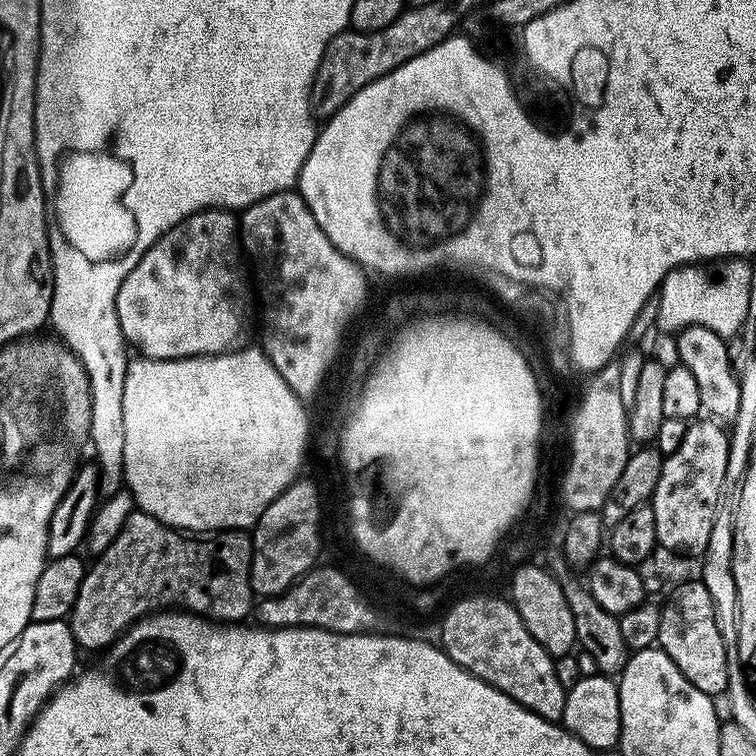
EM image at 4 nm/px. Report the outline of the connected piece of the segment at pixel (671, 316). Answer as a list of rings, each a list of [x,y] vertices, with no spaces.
[[[733,258],[731,260],[725,260],[719,265],[720,268],[717,272],[707,272],[707,267],[698,264],[689,264],[683,268],[675,268],[670,274],[666,274],[666,278],[660,284],[658,289],[658,295],[660,297],[660,303],[658,305],[658,318],[656,319],[656,328],[659,331],[669,332],[669,334],[675,334],[681,332],[684,328],[689,328],[690,326],[702,326],[706,330],[714,330],[714,334],[723,336],[725,338],[731,338],[741,331],[740,327],[743,324],[747,325],[749,323],[748,311],[750,310],[750,282],[751,282],[751,272],[754,269],[753,265],[749,263],[747,259],[744,258]]]

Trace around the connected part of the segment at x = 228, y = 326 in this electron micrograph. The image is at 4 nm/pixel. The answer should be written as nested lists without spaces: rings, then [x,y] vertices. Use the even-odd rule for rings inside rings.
[[[228,210],[195,212],[194,215],[186,217],[181,224],[174,226],[166,234],[159,236],[154,242],[154,246],[150,246],[150,250],[146,250],[146,254],[138,262],[138,266],[134,266],[134,270],[130,270],[130,274],[126,274],[126,278],[118,290],[118,298],[116,299],[118,322],[122,326],[122,334],[125,341],[135,351],[137,348],[137,353],[140,356],[149,356],[152,360],[177,360],[178,358],[186,358],[187,356],[217,356],[223,352],[235,352],[237,348],[249,347],[250,340],[248,340],[248,335],[251,332],[253,335],[254,332],[254,316],[252,320],[254,288],[253,285],[252,288],[248,285],[248,280],[244,277],[244,268],[240,265],[240,256],[242,260],[242,244],[238,239],[238,220]]]

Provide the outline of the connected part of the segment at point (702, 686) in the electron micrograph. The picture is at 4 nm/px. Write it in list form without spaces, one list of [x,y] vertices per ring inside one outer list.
[[[701,580],[678,585],[666,596],[665,604],[660,608],[660,625],[658,626],[658,646],[682,674],[698,690],[708,696],[728,691],[728,666],[726,646],[722,642],[722,634],[718,634],[716,607],[710,598],[710,590]]]

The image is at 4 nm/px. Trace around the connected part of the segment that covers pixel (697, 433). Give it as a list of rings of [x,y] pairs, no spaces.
[[[698,418],[689,423],[682,444],[674,454],[665,457],[662,475],[658,478],[651,498],[654,510],[655,536],[657,545],[686,555],[701,554],[710,540],[710,533],[722,506],[723,490],[726,484],[727,462],[729,458],[729,433],[712,418]]]

